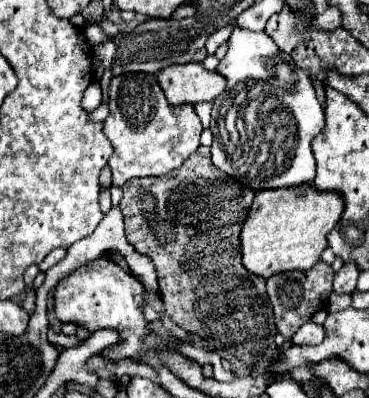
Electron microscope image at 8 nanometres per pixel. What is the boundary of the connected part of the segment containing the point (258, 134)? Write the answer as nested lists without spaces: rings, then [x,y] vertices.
[[[234,26],[228,38],[228,52],[220,60],[216,72],[226,78],[226,90],[212,102],[210,130],[214,134],[214,166],[252,190],[290,188],[312,182],[316,162],[310,150],[310,140],[324,128],[324,110],[316,100],[308,74],[304,74],[266,32],[252,32],[240,26]]]

